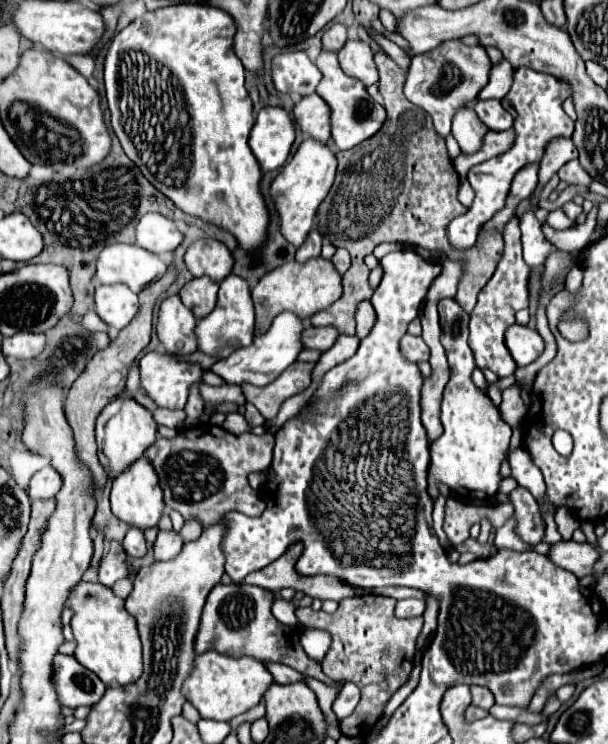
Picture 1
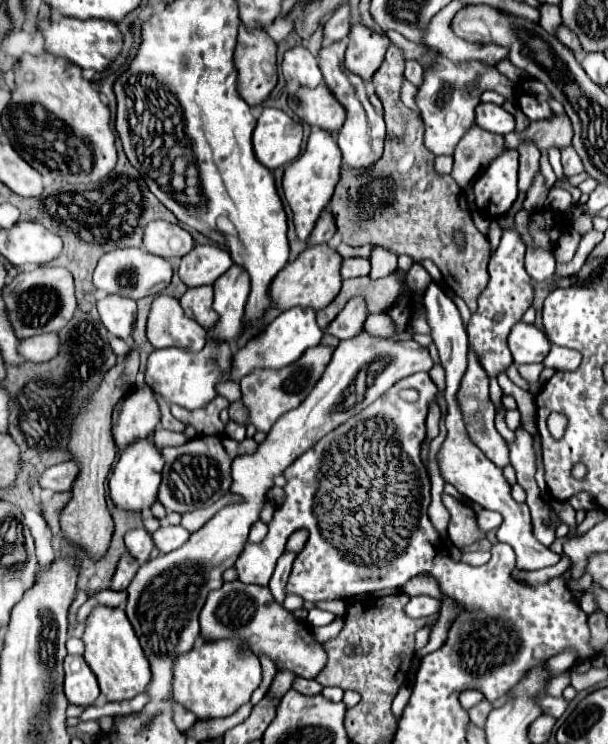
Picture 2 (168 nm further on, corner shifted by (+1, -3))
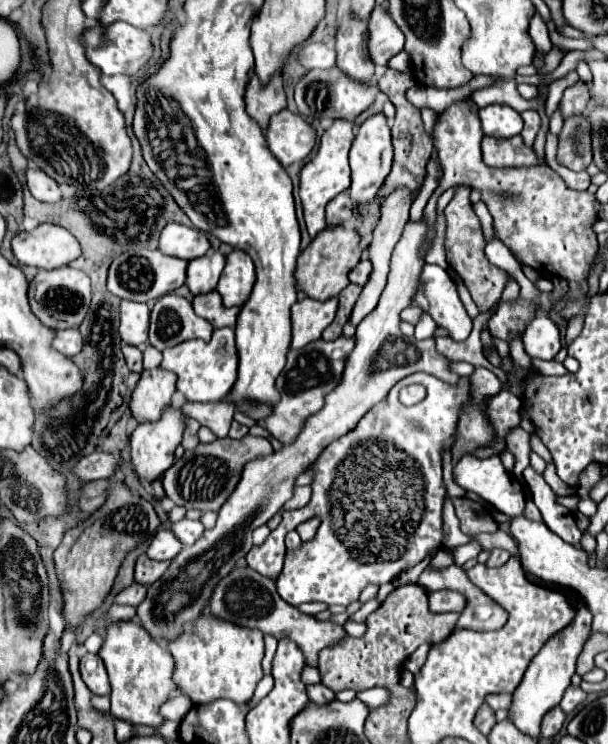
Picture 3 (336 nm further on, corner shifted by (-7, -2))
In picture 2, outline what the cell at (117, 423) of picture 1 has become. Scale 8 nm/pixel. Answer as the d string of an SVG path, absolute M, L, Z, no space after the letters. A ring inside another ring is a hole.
M149 386L135 388L113 410L111 434L119 454L137 440L149 438L161 420L155 394Z

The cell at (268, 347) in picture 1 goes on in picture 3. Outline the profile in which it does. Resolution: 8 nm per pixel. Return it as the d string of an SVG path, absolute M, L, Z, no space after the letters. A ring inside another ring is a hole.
M305 297L293 305L293 349L301 349L311 341L317 341L325 327L331 325L337 311L337 297L327 301L315 301Z

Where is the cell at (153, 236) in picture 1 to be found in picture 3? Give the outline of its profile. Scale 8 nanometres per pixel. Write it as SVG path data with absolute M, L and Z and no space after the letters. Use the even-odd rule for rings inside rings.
M169 223L159 239L159 251L165 255L173 255L185 261L203 257L211 249L209 239L203 231L185 227L181 223Z

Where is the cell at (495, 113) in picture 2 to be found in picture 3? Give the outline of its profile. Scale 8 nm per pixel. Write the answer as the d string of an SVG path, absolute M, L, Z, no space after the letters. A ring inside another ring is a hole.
M489 105L479 109L479 119L481 119L483 135L497 137L497 139L515 137L523 129L521 115L505 105Z

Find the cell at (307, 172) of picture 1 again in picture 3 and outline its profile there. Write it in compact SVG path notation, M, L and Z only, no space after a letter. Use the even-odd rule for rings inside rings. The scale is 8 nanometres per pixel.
M333 121L333 125L323 133L321 137L321 145L317 155L301 169L301 183L299 183L299 197L301 197L301 205L303 205L303 215L305 215L305 225L311 237L315 237L319 231L323 231L327 227L325 223L325 205L339 195L341 191L345 191L351 185L351 169L349 169L349 149L353 143L353 121Z

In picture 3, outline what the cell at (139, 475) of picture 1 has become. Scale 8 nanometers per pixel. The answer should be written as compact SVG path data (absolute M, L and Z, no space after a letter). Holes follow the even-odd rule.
M173 407L165 409L159 421L147 421L147 423L137 425L137 429L131 433L131 463L137 469L139 479L155 481L173 465L175 461L173 453L183 439L185 427L187 427L185 415L181 413L181 409L173 409Z

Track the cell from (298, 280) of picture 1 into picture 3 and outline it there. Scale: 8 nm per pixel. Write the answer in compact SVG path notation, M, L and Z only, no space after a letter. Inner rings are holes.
M343 225L325 227L297 257L297 287L317 301L337 297L349 285L349 271L359 263L359 233L355 229L345 229Z

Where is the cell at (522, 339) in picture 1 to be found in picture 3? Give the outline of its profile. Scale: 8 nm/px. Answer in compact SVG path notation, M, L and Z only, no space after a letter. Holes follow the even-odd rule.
M537 315L523 333L523 343L525 351L529 357L539 357L539 359L555 359L555 355L561 349L561 337L557 325L545 317Z

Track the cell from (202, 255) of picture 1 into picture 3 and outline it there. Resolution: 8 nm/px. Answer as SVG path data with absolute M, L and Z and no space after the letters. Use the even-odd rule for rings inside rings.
M207 253L187 265L187 287L193 295L209 293L217 287L219 275L225 267L225 257L221 253Z

